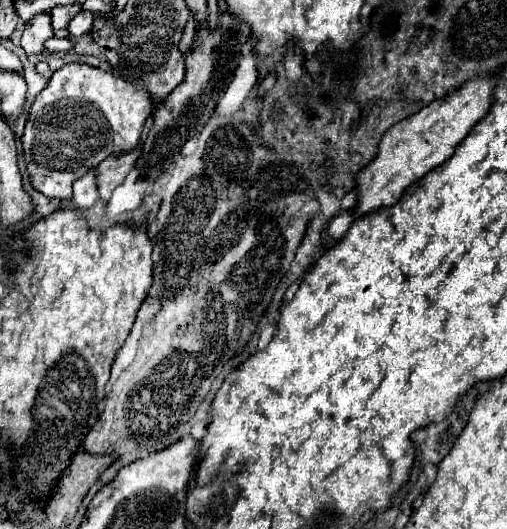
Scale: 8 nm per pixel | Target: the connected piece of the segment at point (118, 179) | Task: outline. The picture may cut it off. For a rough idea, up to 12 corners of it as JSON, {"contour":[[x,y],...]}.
{"contour":[[112,156],[96,166],[98,194],[108,202],[112,190],[126,180],[138,156]]}

